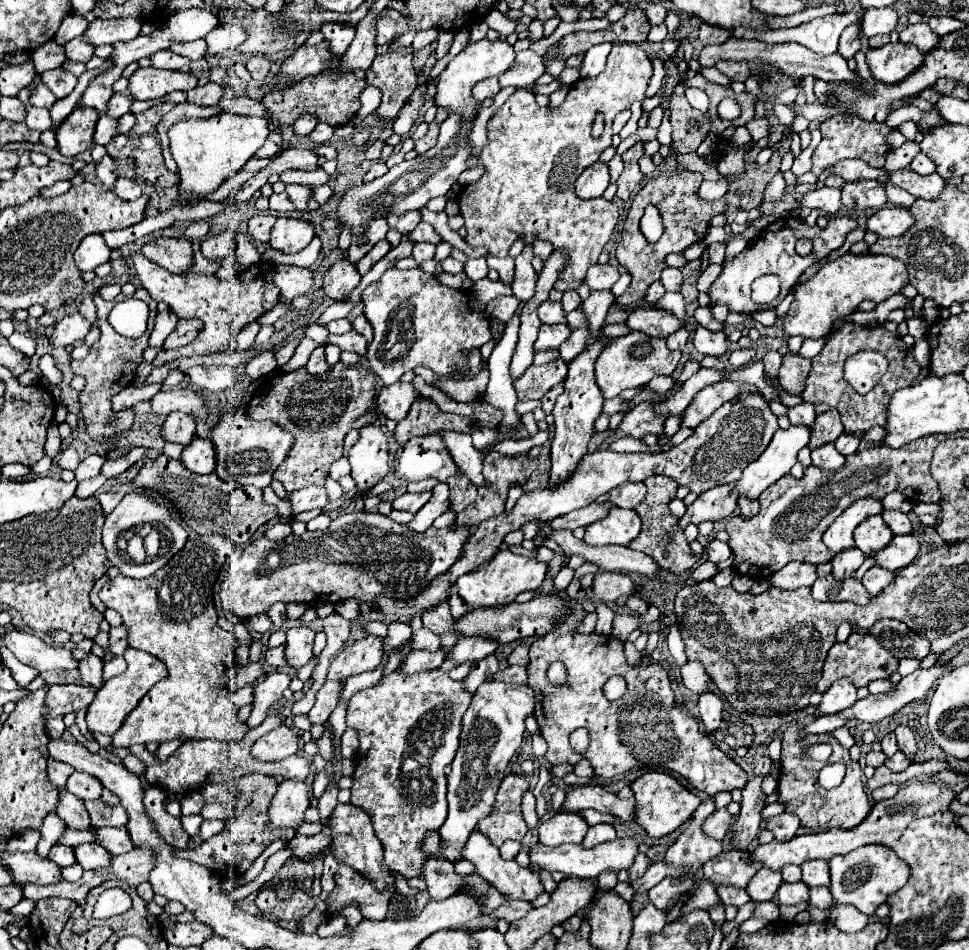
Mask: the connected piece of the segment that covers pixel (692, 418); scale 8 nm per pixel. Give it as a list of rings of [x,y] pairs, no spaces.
[[[731,380],[707,386],[701,392],[697,392],[697,396],[693,398],[693,402],[689,404],[689,408],[687,408],[687,412],[685,412],[683,420],[681,420],[681,426],[695,428],[707,416],[711,416],[717,408],[721,408],[725,402],[731,402],[731,400],[735,400],[741,394],[753,394],[753,392],[761,394],[761,390],[755,384],[731,382]]]

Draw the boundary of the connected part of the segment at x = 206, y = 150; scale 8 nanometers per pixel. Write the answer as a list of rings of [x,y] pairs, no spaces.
[[[221,112],[207,120],[181,120],[169,130],[171,154],[179,168],[179,192],[175,204],[191,204],[215,192],[223,180],[243,168],[243,164],[263,146],[269,136],[267,122],[255,116]]]

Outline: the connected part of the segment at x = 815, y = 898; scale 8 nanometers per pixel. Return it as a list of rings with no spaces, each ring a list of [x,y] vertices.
[[[813,888],[811,890],[811,900],[809,900],[813,906],[817,906],[817,908],[821,908],[821,910],[827,910],[827,908],[831,908],[831,894],[829,894],[829,890],[827,888]]]

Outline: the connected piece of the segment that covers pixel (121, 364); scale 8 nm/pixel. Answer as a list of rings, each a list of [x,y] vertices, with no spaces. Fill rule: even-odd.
[[[139,288],[133,298],[137,300],[143,300],[147,306],[149,306],[149,326],[147,326],[147,332],[139,338],[139,340],[129,340],[129,338],[123,338],[121,334],[117,334],[109,322],[107,322],[107,314],[109,310],[113,308],[118,299],[107,301],[104,300],[99,294],[93,298],[95,300],[95,306],[97,306],[97,316],[99,316],[99,330],[101,330],[101,336],[99,340],[89,348],[89,354],[81,360],[73,360],[71,362],[71,368],[73,372],[81,374],[87,378],[87,384],[85,384],[85,390],[79,394],[79,406],[81,406],[81,414],[83,414],[83,422],[85,422],[85,430],[89,434],[89,438],[93,442],[115,442],[123,432],[127,432],[133,424],[133,410],[131,408],[125,408],[121,412],[113,412],[111,408],[111,398],[115,394],[119,394],[123,388],[131,386],[131,382],[135,380],[135,370],[137,366],[143,362],[143,352],[149,348],[149,336],[151,336],[151,330],[153,330],[153,322],[155,322],[155,314],[157,314],[157,302],[151,300],[149,292]]]

